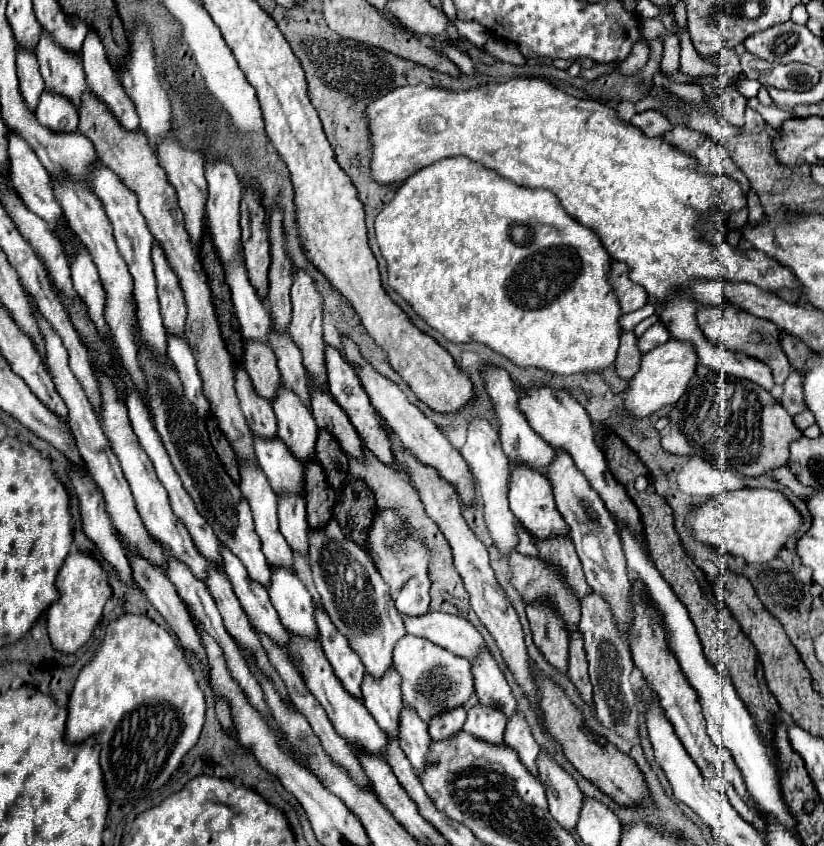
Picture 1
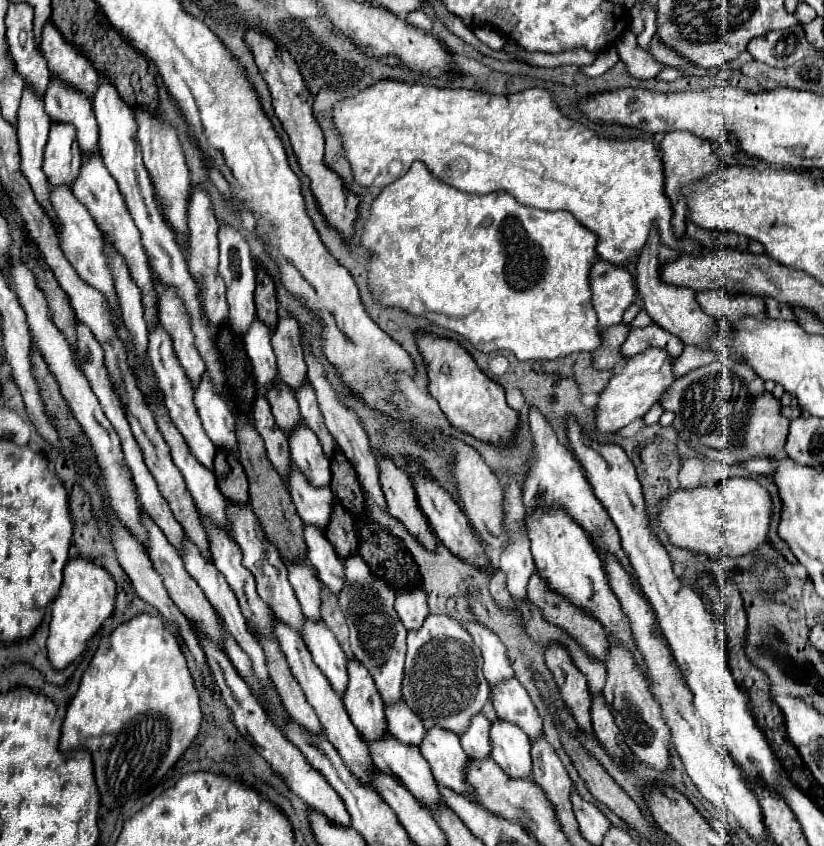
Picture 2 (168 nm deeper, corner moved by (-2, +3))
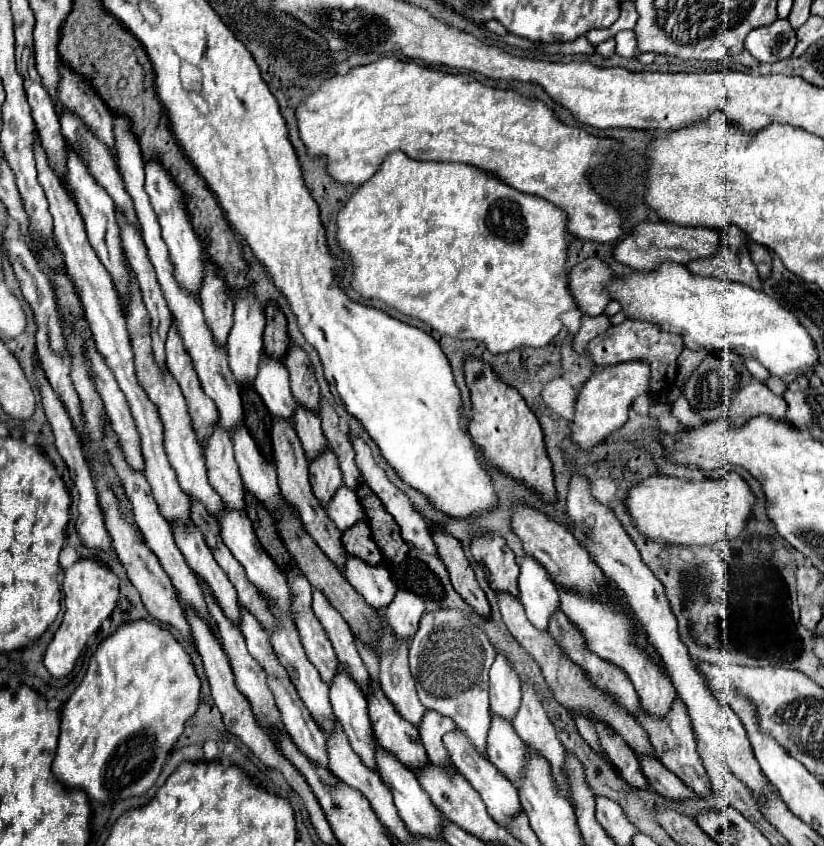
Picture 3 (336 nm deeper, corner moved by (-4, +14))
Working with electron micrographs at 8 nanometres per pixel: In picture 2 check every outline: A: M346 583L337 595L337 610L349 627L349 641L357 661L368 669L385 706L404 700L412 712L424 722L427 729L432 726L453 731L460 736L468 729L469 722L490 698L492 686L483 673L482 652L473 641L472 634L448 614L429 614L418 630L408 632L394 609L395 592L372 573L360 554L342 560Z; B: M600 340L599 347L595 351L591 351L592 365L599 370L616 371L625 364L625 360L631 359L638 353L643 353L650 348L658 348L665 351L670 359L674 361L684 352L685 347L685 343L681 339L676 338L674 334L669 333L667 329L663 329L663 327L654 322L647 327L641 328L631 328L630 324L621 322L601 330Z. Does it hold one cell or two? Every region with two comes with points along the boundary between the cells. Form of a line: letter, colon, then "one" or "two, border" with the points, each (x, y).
A: two, border (409, 632), (406, 635), (404, 672), (400, 686), (403, 699)
B: two, border (631, 328), (620, 345), (620, 354), (625, 359)

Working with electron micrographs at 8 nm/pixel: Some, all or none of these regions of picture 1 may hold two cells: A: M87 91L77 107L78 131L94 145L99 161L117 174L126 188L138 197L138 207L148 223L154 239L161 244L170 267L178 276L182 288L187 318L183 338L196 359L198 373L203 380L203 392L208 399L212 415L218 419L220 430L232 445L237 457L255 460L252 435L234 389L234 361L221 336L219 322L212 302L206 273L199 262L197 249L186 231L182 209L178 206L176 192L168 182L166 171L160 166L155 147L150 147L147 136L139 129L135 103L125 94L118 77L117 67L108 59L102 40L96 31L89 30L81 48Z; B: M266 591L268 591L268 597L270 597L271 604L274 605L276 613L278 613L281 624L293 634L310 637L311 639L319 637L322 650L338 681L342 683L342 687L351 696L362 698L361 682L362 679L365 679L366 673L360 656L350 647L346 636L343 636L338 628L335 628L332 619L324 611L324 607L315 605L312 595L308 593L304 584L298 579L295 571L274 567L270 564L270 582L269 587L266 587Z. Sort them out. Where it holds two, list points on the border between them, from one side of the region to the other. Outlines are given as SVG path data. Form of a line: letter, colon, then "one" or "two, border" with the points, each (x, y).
A: two, border (88, 91), (91, 91), (124, 127), (127, 129), (138, 128)
B: two, border (315, 605), (313, 607), (313, 619), (319, 636)

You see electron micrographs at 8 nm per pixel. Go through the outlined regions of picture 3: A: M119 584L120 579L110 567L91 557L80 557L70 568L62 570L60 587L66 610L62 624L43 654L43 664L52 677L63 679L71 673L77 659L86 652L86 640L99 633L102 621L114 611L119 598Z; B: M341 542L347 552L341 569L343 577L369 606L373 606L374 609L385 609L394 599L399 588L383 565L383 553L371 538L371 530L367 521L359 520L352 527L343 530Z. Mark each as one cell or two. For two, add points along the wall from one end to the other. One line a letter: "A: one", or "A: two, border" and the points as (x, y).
A: one
B: two, border (347, 553), (372, 565), (382, 563)

